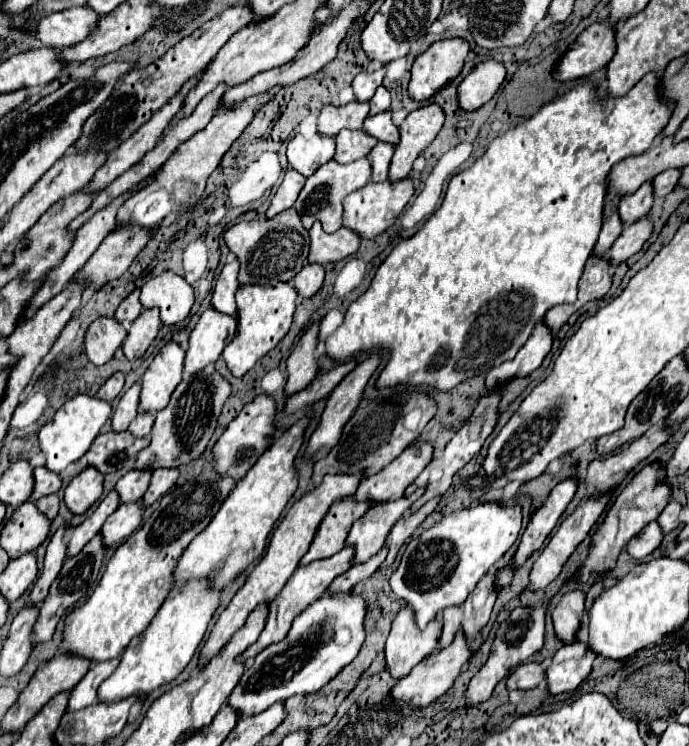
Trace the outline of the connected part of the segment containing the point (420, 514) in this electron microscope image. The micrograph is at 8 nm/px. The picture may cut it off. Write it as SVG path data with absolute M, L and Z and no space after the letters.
M435 498L435 500L429 500L427 504L423 504L415 514L405 514L395 526L393 526L393 530L391 530L391 534L389 534L389 538L387 538L387 546L389 546L389 556L387 556L387 560L383 562L383 566L381 568L387 568L389 564L393 564L393 560L395 560L395 554L397 554L397 550L401 548L401 544L405 544L409 538L411 538L411 534L413 534L413 530L435 510L435 506L439 504L439 500L441 498Z

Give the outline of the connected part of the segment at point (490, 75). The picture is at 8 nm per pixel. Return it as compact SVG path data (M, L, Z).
M487 60L475 66L475 70L457 86L457 100L463 112L479 110L489 102L505 80L505 66L495 60Z

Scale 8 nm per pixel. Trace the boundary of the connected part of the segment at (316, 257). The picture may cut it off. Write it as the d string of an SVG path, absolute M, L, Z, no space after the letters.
M315 222L309 230L309 264L335 264L353 252L357 252L361 238L349 228L339 228L333 234L323 232L321 224Z

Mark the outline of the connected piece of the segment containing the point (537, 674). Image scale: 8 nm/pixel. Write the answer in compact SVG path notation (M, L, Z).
M527 662L517 666L507 678L507 690L531 690L543 680L545 670L537 662Z

